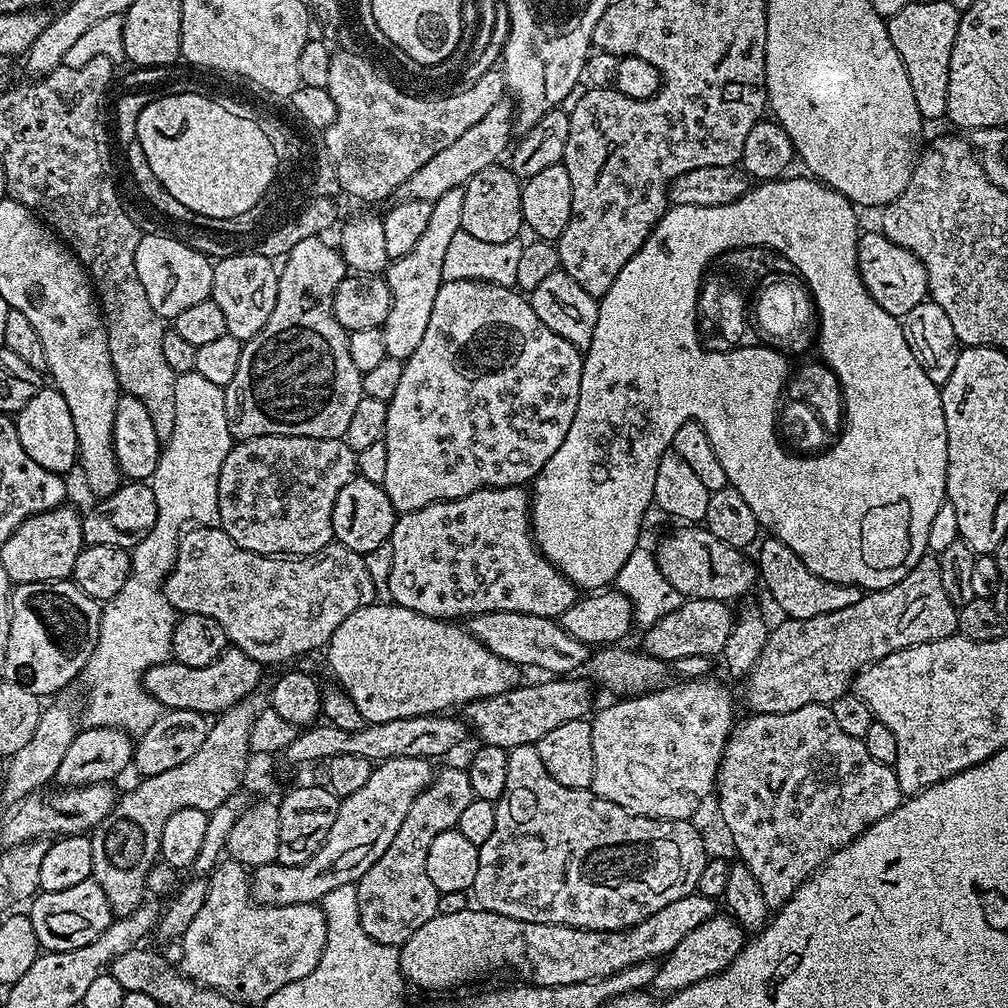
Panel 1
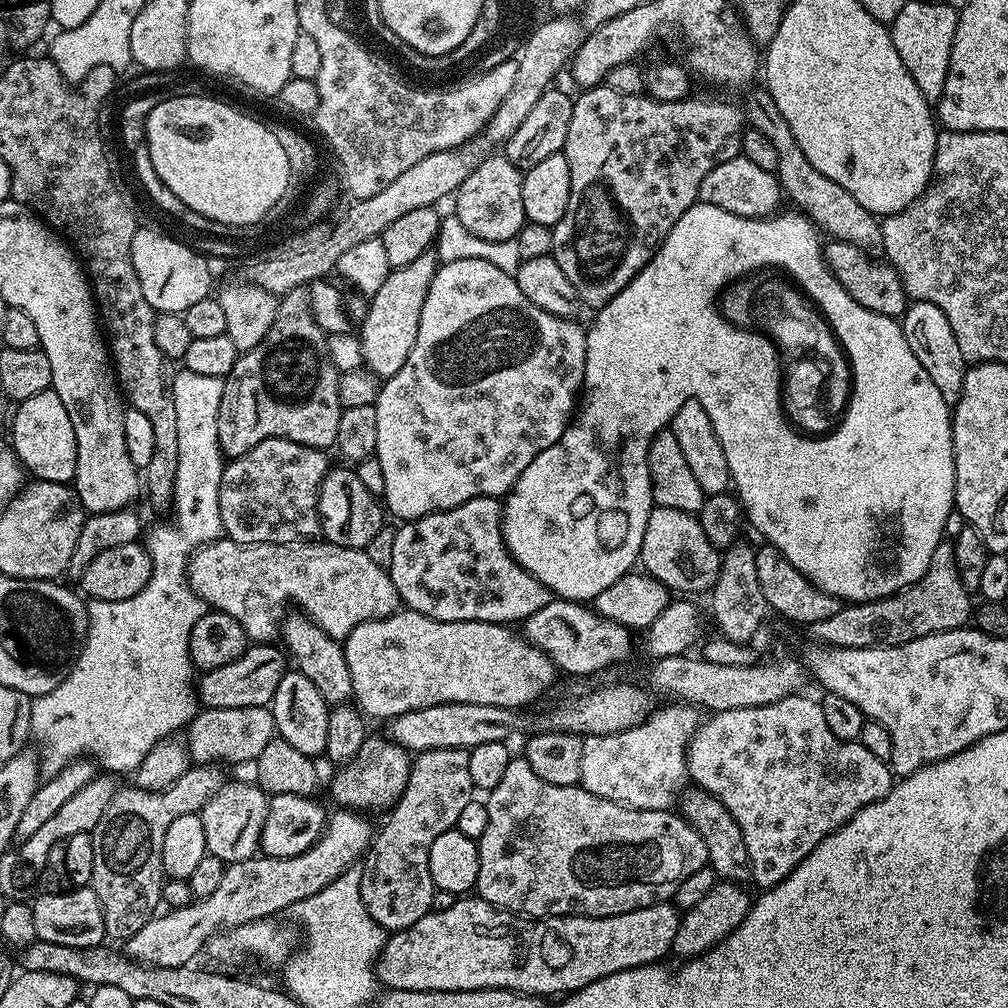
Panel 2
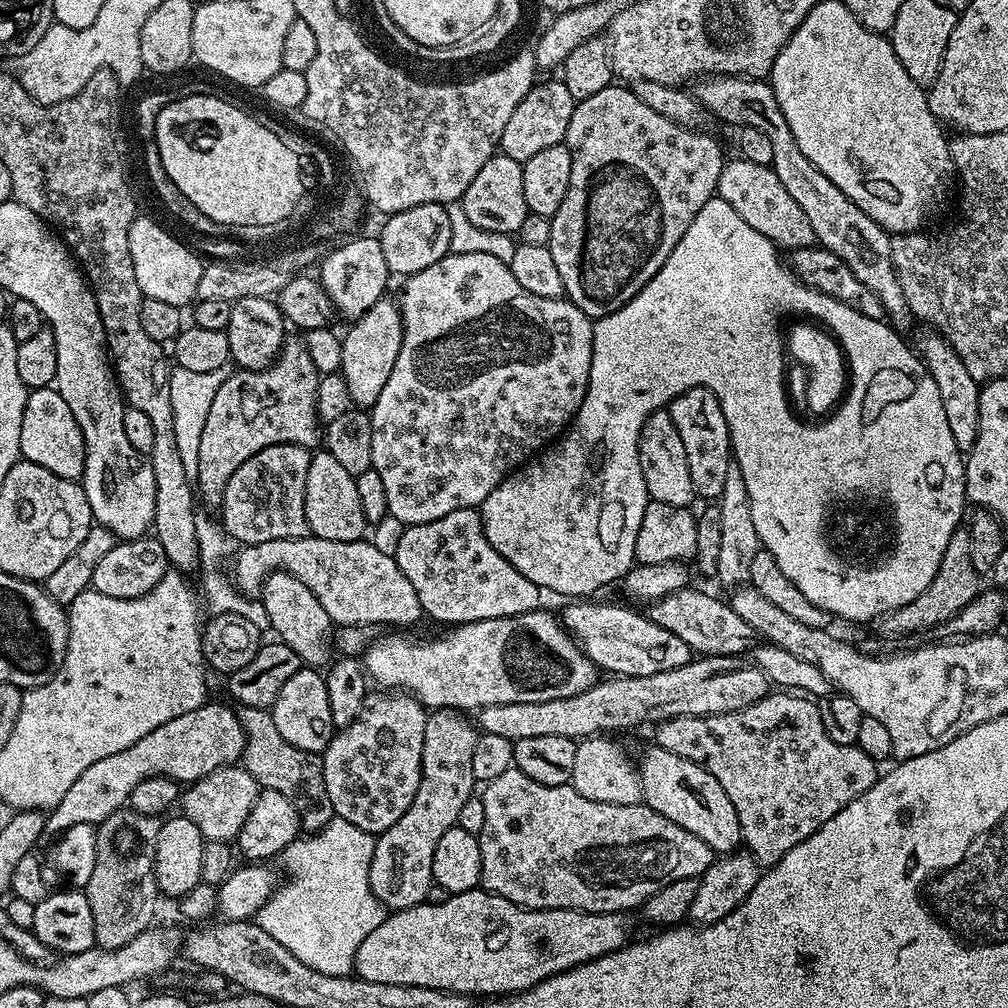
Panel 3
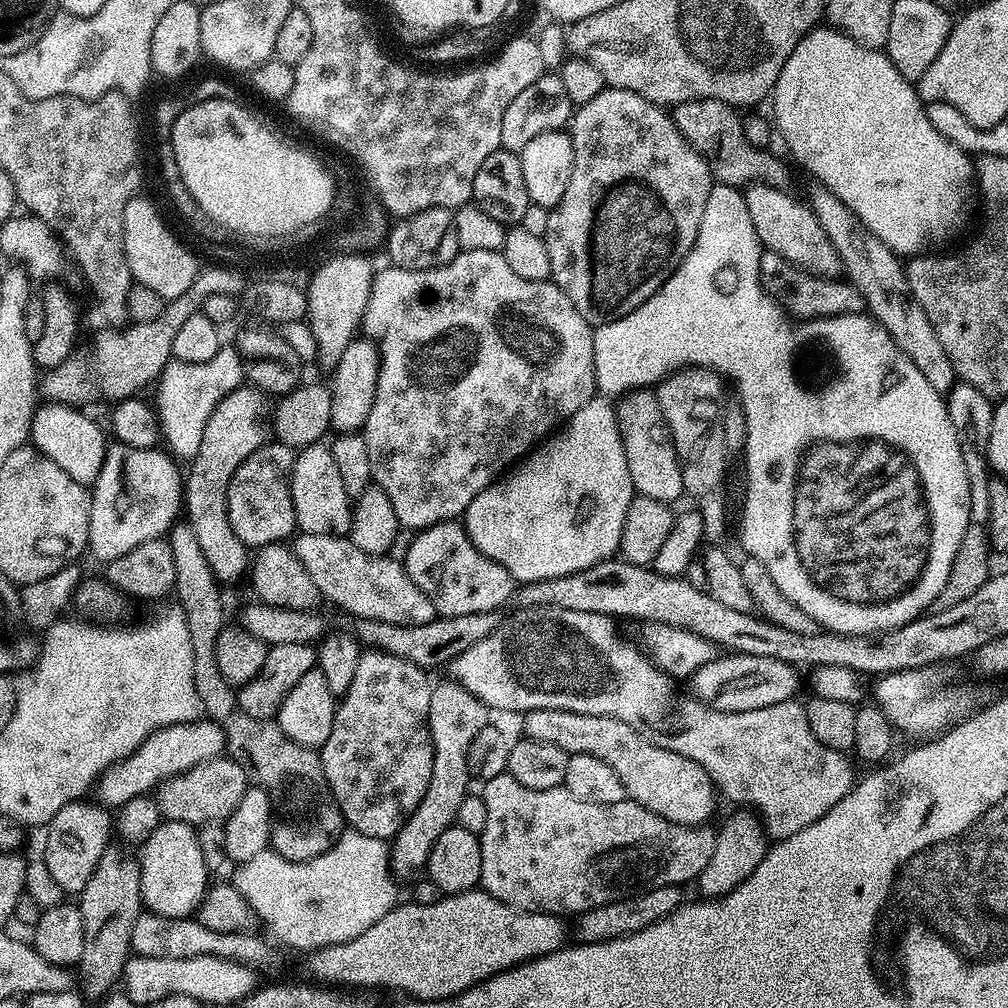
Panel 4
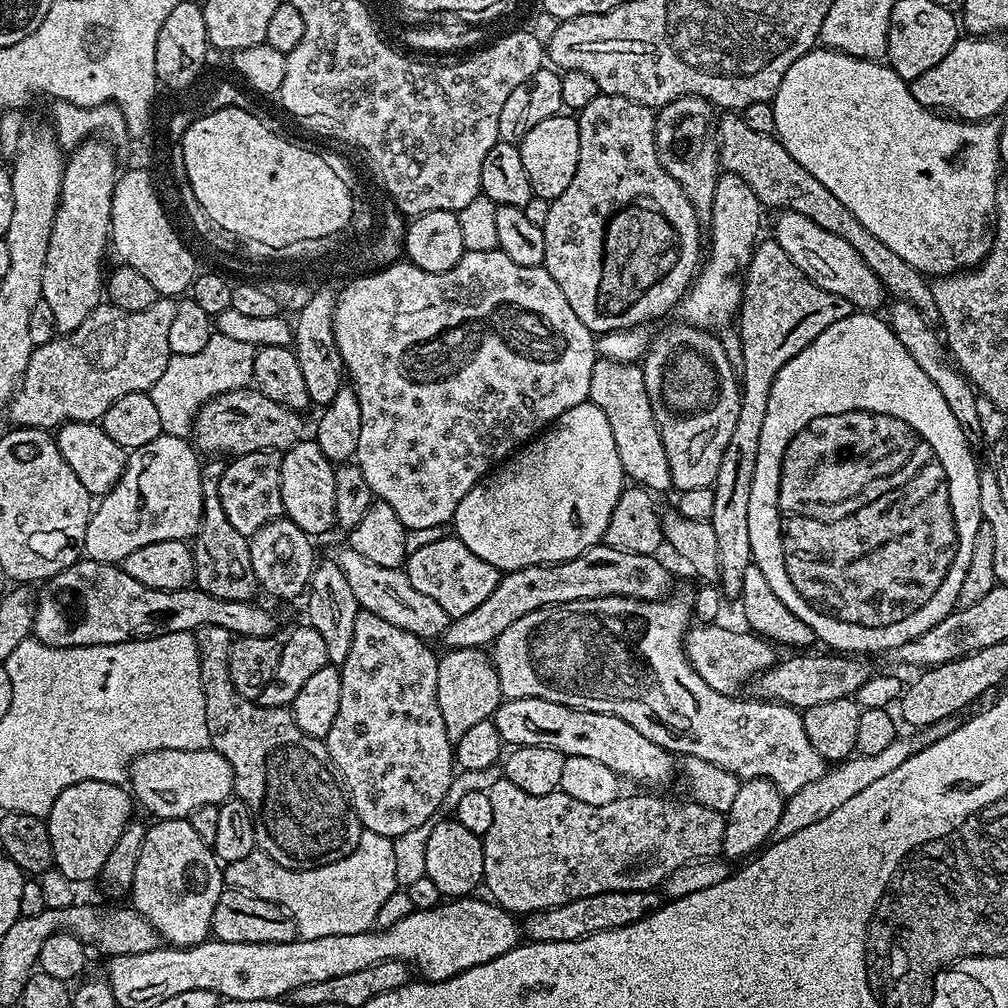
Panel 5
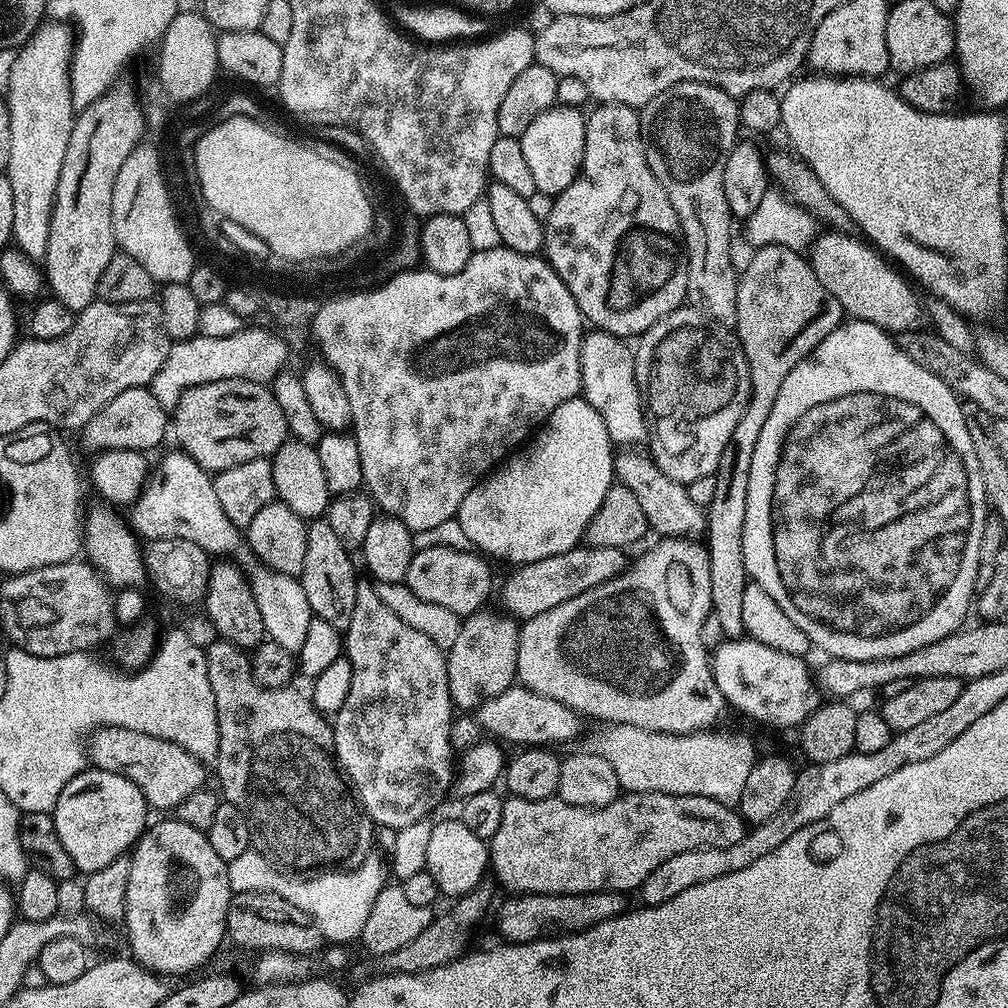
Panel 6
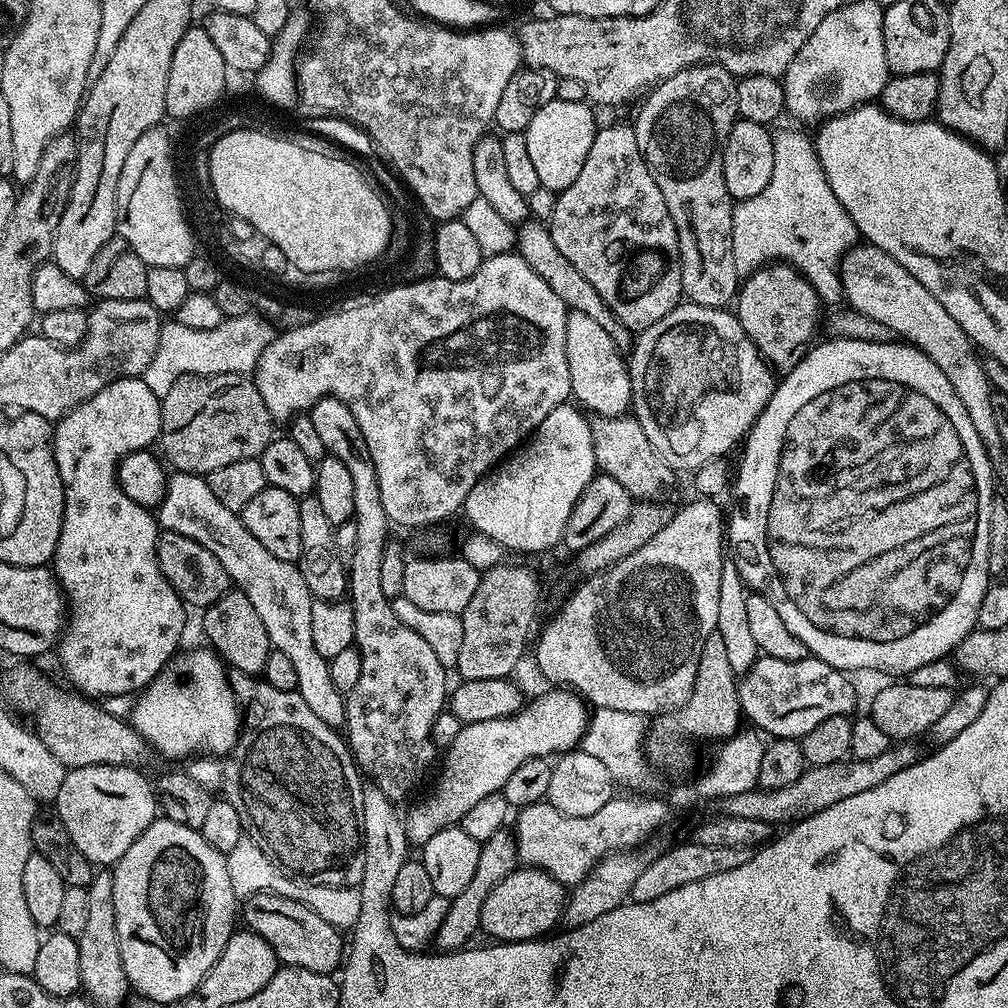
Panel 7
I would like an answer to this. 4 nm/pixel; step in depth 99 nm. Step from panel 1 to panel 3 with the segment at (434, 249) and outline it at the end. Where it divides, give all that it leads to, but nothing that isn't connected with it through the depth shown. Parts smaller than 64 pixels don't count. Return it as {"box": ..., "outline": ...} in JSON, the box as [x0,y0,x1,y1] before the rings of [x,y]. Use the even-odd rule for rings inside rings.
{"box":[339,298,404,410],"outline":[[[391,298],[374,302],[366,314],[351,321],[347,327],[348,333],[343,333],[340,342],[342,362],[339,373],[344,377],[353,405],[361,410],[371,410],[374,402],[378,402],[378,394],[382,394],[382,386],[386,386],[386,378],[390,378],[390,370],[394,370],[394,361],[402,346],[404,323],[400,317],[400,305]]]}

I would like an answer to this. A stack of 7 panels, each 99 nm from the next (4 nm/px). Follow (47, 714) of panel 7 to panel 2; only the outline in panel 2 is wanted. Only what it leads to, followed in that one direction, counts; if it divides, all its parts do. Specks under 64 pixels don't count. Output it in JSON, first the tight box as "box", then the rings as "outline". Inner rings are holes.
{"box":[200,781,269,865],"outline":[[[225,781],[200,808],[202,830],[206,830],[207,855],[218,858],[224,865],[248,860],[260,852],[260,835],[268,813],[269,793],[257,783]]]}

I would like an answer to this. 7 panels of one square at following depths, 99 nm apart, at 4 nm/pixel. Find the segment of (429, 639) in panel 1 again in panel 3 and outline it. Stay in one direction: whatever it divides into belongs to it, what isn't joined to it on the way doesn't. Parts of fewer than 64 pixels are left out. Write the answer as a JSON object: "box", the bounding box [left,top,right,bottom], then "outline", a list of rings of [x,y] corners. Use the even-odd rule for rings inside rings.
{"box":[362,611,598,710],"outline":[[[544,611],[461,624],[445,631],[448,633],[437,640],[420,640],[417,644],[412,644],[410,639],[402,636],[377,638],[364,653],[362,667],[373,685],[415,696],[428,710],[479,710],[510,702],[551,702],[554,698],[574,698],[576,694],[582,694],[598,683],[598,669],[563,628],[561,621]]]}

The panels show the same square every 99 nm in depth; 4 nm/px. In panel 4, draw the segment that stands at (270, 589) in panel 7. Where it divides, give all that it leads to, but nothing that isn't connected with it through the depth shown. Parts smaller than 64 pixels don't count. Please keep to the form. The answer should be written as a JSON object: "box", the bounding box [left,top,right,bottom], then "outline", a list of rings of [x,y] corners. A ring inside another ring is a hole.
{"box":[88,442,184,562],"outline":[[[119,442],[109,443],[96,483],[91,485],[88,548],[101,562],[122,558],[126,550],[142,542],[161,539],[181,515],[184,502],[182,468],[167,451],[132,448]],[[161,451],[161,452],[160,452]],[[176,464],[177,465],[176,465]]]}

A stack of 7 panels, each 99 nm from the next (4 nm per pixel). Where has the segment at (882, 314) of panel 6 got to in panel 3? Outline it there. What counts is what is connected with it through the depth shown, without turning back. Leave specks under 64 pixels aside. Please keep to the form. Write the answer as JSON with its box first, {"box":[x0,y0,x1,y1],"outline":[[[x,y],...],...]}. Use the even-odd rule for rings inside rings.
{"box":[716,158,816,249],"outline":[[[739,158],[729,159],[718,178],[716,196],[730,202],[738,218],[758,230],[758,234],[770,238],[777,249],[811,248],[816,244],[814,226],[810,226],[806,214],[799,208],[798,202],[790,198],[771,166],[758,166],[758,162],[746,162]]]}

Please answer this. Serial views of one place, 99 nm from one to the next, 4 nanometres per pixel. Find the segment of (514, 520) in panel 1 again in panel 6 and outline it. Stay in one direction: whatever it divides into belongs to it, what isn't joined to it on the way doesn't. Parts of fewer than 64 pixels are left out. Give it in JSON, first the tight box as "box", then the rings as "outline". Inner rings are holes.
{"box":[404,544,492,618],"outline":[[[432,544],[429,548],[421,547],[410,562],[410,570],[406,570],[404,583],[418,598],[426,602],[435,602],[438,606],[446,606],[446,610],[454,610],[461,618],[473,616],[481,611],[492,592],[492,568],[483,555],[475,551],[463,552],[460,548],[447,548],[444,544]]]}

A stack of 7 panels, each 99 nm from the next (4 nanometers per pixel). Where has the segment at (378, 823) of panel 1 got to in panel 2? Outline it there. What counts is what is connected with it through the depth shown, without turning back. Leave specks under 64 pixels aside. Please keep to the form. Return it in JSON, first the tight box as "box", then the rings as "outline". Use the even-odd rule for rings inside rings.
{"box":[123,810,374,966],"outline":[[[336,810],[326,820],[320,839],[294,858],[274,858],[257,854],[248,860],[227,865],[222,883],[214,894],[193,899],[181,908],[161,911],[128,940],[123,941],[124,955],[143,964],[154,966],[191,965],[196,955],[205,951],[208,940],[217,932],[237,928],[255,920],[279,917],[298,902],[310,898],[353,867],[367,853],[374,828],[368,825],[367,815],[355,810]]]}

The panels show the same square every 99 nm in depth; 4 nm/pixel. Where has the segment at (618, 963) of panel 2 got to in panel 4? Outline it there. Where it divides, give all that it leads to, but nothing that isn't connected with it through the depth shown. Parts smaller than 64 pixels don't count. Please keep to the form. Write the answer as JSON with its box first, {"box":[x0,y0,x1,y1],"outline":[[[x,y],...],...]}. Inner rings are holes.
{"box":[308,890,570,1000],"outline":[[[483,890],[448,894],[433,904],[407,903],[397,903],[385,916],[378,918],[378,922],[374,922],[366,934],[358,934],[358,938],[350,938],[350,942],[338,942],[309,951],[308,972],[313,976],[309,977],[316,982],[347,986],[352,990],[370,990],[368,988],[372,986],[397,988],[404,992],[400,994],[418,1000],[445,1000],[462,994],[499,972],[557,952],[559,948],[565,947],[567,940],[564,939],[570,936],[569,925],[567,928],[559,915],[551,912],[522,912]]]}

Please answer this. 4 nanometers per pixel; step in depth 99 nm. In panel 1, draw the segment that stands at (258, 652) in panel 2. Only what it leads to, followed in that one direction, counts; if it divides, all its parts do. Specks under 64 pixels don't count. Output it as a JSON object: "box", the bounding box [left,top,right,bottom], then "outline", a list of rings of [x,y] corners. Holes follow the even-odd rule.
{"box":[144,647,262,714],"outline":[[[228,647],[210,666],[182,666],[175,662],[159,664],[144,675],[144,689],[160,703],[161,709],[177,708],[205,714],[219,714],[227,708],[241,704],[257,691],[262,665],[254,658],[242,654],[242,650]]]}

